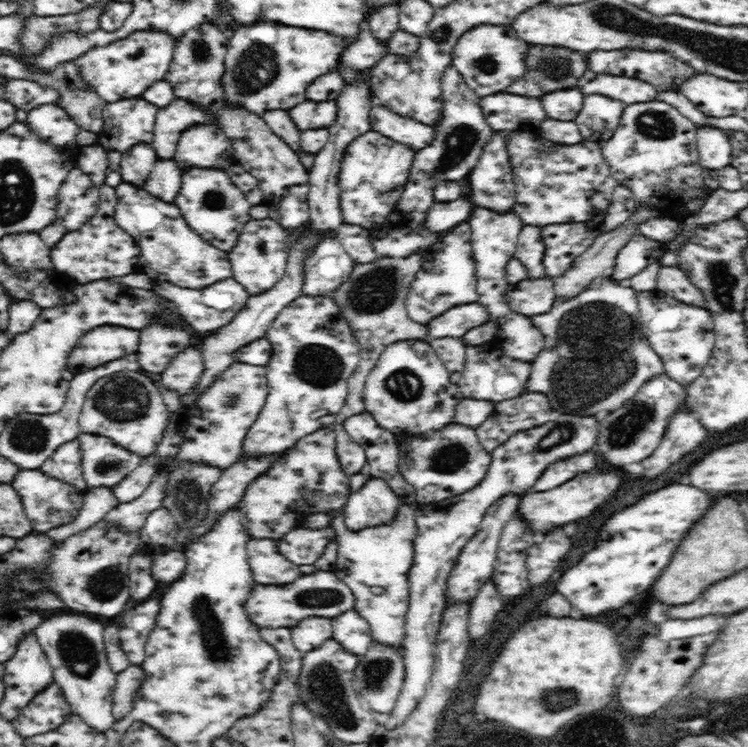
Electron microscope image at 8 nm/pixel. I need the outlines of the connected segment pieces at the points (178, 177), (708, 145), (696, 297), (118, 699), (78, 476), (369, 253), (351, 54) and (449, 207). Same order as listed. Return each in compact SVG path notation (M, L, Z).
M158 158L150 177L142 188L164 202L174 202L174 198L177 198L182 188L183 170L178 166L179 163L174 160Z
M698 126L696 140L701 167L719 170L730 164L732 147L724 130L713 126Z
M662 266L662 270L658 274L660 276L656 280L656 291L660 291L664 295L671 296L680 302L691 304L692 306L708 308L706 299L704 299L704 293L682 274L682 270Z
M130 664L126 670L116 674L112 712L117 720L122 720L132 710L137 692L140 690L144 678L145 674L140 665Z
M79 440L65 442L66 446L58 448L52 454L52 464L40 466L40 470L52 478L58 478L66 484L85 492L88 489L81 465L81 446Z
M344 223L335 236L355 264L368 264L380 257L372 246L369 229Z
M365 26L359 40L348 44L347 48L340 54L338 62L342 62L345 68L364 71L378 65L389 54L387 44L374 37L370 28Z
M460 198L460 200L454 200L454 202L434 204L430 208L428 218L426 218L426 228L434 232L446 232L448 228L454 228L454 226L466 222L473 209L474 206L472 206L470 198Z

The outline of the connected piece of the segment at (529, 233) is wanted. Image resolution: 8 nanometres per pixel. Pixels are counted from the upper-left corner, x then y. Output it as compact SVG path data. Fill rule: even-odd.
M524 226L518 236L514 256L522 262L528 271L528 279L539 279L546 276L542 262L544 258L544 242L542 230L538 226Z

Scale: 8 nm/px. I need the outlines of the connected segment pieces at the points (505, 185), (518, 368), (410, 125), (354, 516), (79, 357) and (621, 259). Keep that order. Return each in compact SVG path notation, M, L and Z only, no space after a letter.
M494 132L486 150L474 166L468 182L476 206L494 208L494 212L510 212L516 200L510 158L506 152L506 138L510 132Z
M468 346L466 348L464 372L462 376L466 380L460 380L460 392L464 398L476 398L476 400L488 400L490 402L502 402L510 400L514 396L520 396L526 392L526 384L532 372L532 366L522 360L508 358L504 354L496 354L494 350L486 346Z
M383 105L374 106L369 117L372 130L414 151L430 146L437 131L435 125L426 125L410 117L403 117Z
M370 477L358 492L348 497L342 508L344 523L350 531L390 524L396 519L401 503L389 483Z
M122 326L98 328L90 334L84 334L82 340L76 342L78 346L72 349L67 368L81 373L82 370L124 358L126 354L138 350L138 340L140 340L138 330L128 330Z
M636 234L626 242L626 246L618 252L614 270L610 278L621 281L632 278L642 272L648 264L654 264L662 258L662 244L647 236Z

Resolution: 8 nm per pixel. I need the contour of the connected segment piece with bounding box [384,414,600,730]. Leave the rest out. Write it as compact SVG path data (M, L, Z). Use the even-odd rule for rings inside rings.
M558 414L558 420L554 422L516 432L512 438L508 438L506 444L494 449L492 462L488 466L490 470L478 486L446 502L426 504L416 512L418 534L414 538L415 554L409 571L410 600L404 623L405 637L400 646L405 664L405 679L396 701L396 708L392 710L390 720L384 724L386 730L402 726L427 692L434 670L438 632L446 606L445 584L464 546L481 528L486 510L506 494L528 492L550 464L592 450L598 440L599 422L595 415ZM554 438L560 438L560 442L546 446Z

